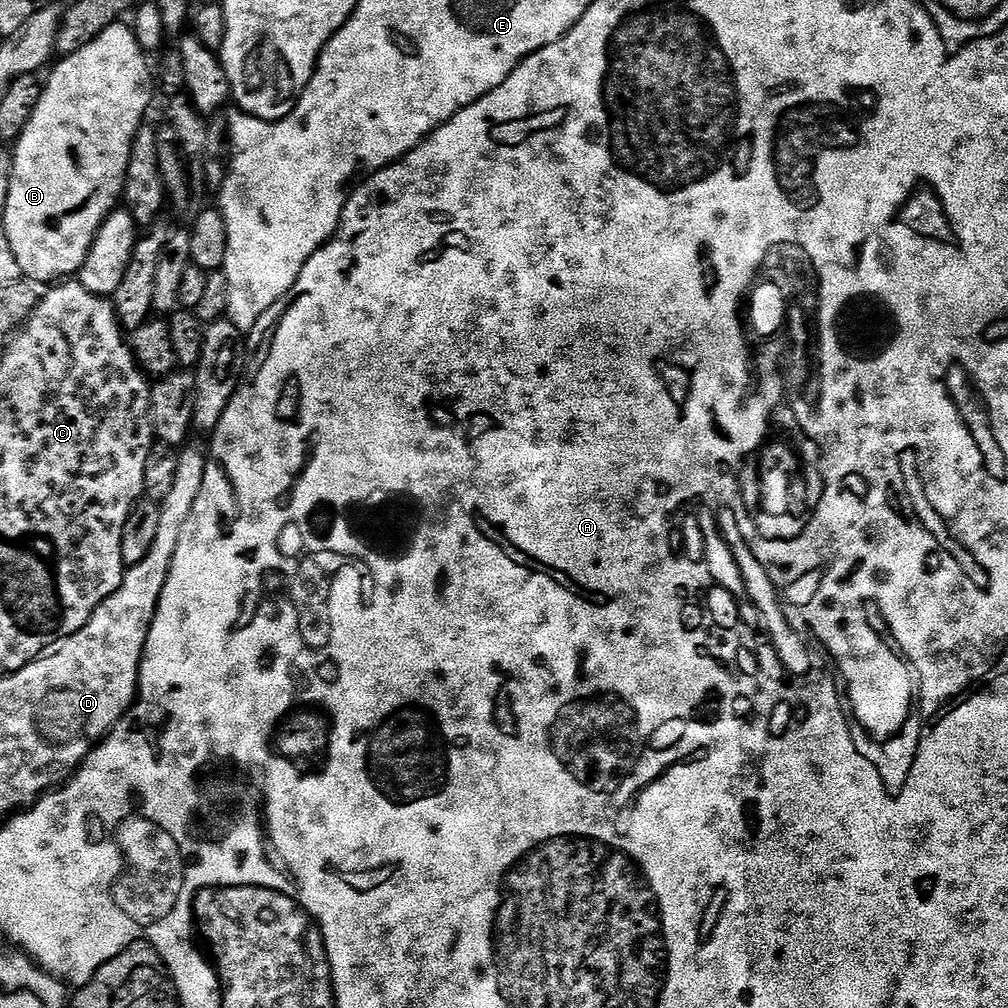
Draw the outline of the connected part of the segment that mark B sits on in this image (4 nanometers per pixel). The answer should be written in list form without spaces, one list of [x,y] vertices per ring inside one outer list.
[[[117,22],[102,30],[100,34],[88,45],[82,46],[76,53],[63,57],[60,65],[49,74],[48,80],[43,81],[44,93],[38,98],[38,110],[34,110],[34,118],[26,125],[26,130],[14,141],[16,153],[12,156],[12,168],[8,172],[8,197],[6,198],[6,214],[2,218],[6,226],[6,242],[10,242],[10,250],[14,250],[14,258],[18,258],[18,266],[21,273],[29,281],[37,285],[51,285],[53,282],[72,278],[79,273],[80,268],[86,262],[86,254],[90,254],[90,246],[106,218],[111,212],[116,211],[124,194],[124,183],[126,182],[126,170],[130,166],[130,150],[138,130],[145,123],[144,115],[152,104],[152,92],[154,96],[154,72],[148,69],[149,57],[138,38],[132,33],[127,23]]]

